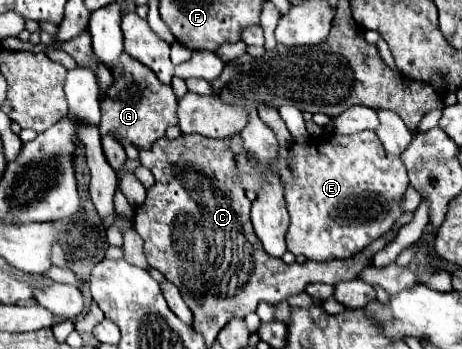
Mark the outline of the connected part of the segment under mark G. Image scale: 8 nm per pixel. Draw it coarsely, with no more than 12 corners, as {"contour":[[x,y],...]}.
{"contour":[[126,52],[100,100],[100,134],[150,150],[176,96]]}

